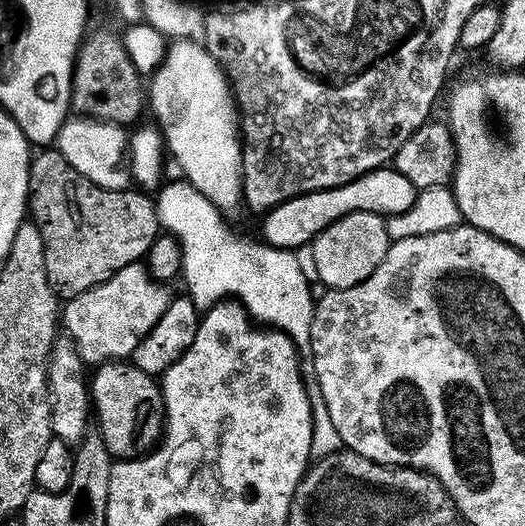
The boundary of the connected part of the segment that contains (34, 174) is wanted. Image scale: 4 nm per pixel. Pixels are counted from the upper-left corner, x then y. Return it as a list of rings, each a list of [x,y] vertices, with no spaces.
[[[56,148],[34,153],[29,164],[27,210],[43,236],[43,256],[49,287],[58,299],[68,300],[103,284],[119,268],[146,257],[161,230],[157,204],[137,188],[99,188],[63,160]]]

